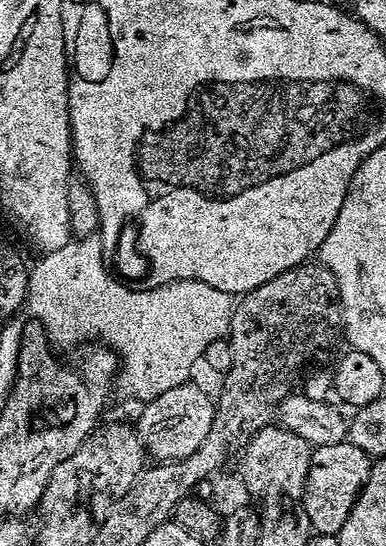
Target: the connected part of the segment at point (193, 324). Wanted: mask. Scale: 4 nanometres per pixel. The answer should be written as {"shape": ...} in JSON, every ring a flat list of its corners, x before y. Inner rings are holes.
{"shape":[[98,233,84,239,74,238,61,249,46,252,42,258,29,271,29,308,36,315,32,316,56,348,75,347,86,339,99,338,103,342,100,344,106,345,119,357,121,366,117,372,118,386,120,383,124,393,135,399,150,401,165,393,165,389,173,389,188,382,192,378,191,370,195,362,198,364,202,360,207,346,218,339,228,338,233,296,196,279,182,279,176,283,167,283,164,287,136,289,130,282,112,274,109,267,107,272,103,264,103,236]]}

